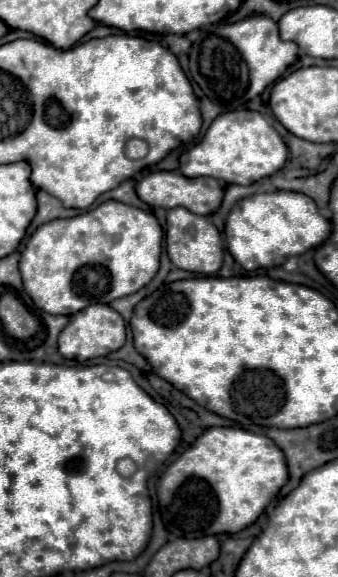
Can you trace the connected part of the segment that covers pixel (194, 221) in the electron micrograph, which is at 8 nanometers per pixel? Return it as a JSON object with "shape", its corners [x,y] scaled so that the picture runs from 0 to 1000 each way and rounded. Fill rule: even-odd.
{"shape":[[[512,360],[494,367],[494,440],[506,454],[536,468],[583,475],[636,475],[660,458],[660,426],[648,399],[607,374],[583,374],[553,360]]]}

